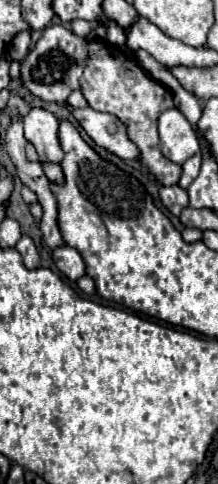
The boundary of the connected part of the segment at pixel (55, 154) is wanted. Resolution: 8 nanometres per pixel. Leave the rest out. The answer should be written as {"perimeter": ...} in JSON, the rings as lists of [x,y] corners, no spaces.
{"perimeter":[[[30,109],[24,117],[24,137],[36,147],[40,163],[60,163],[64,151],[58,139],[58,119],[44,109]]]}

